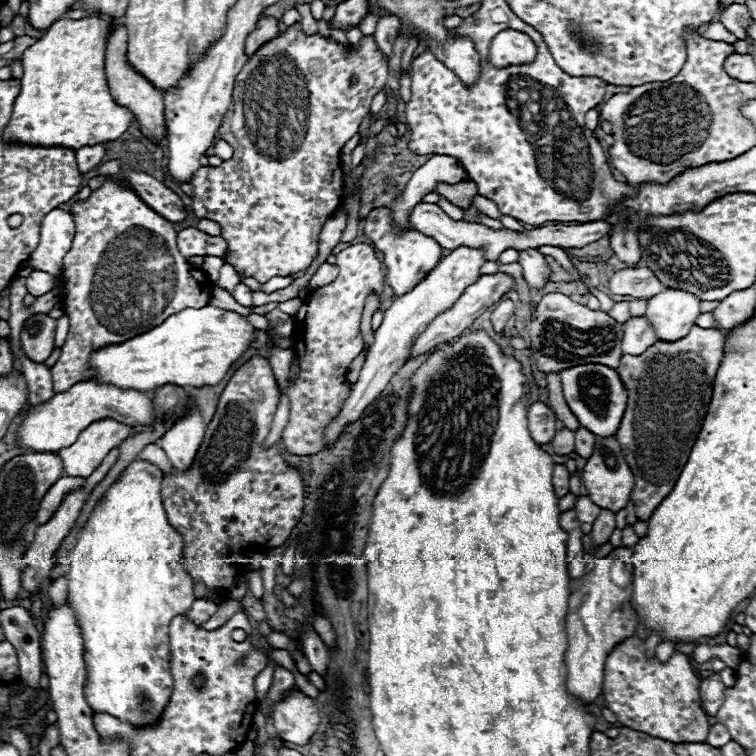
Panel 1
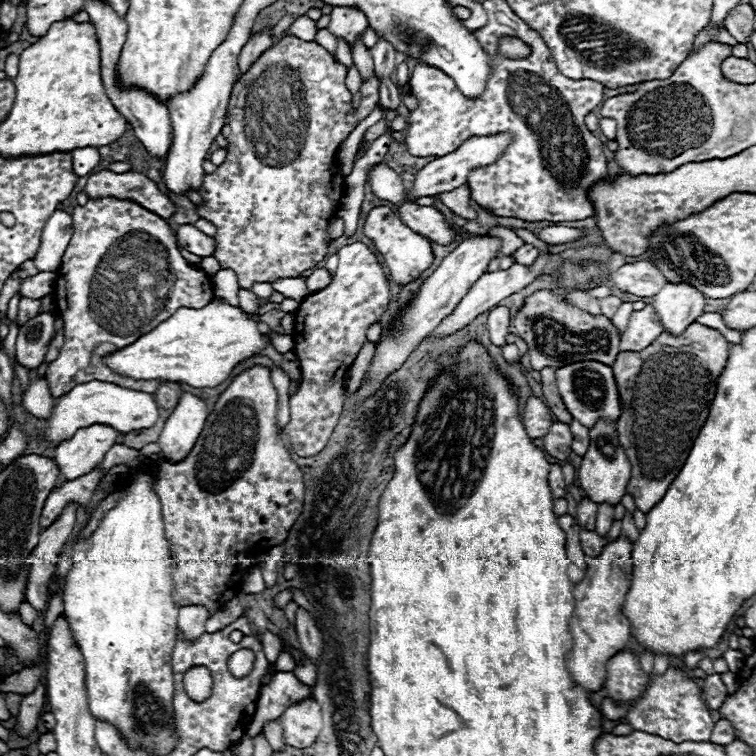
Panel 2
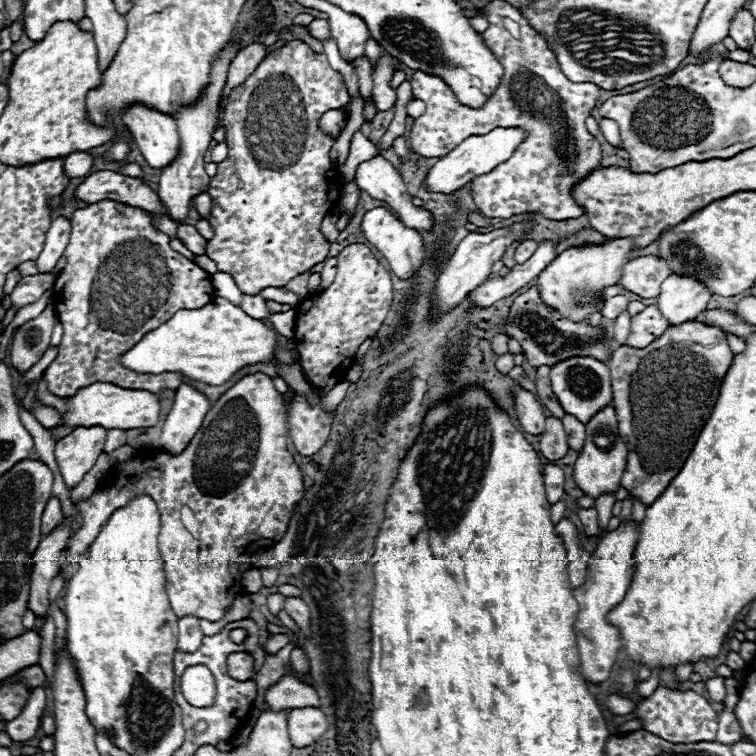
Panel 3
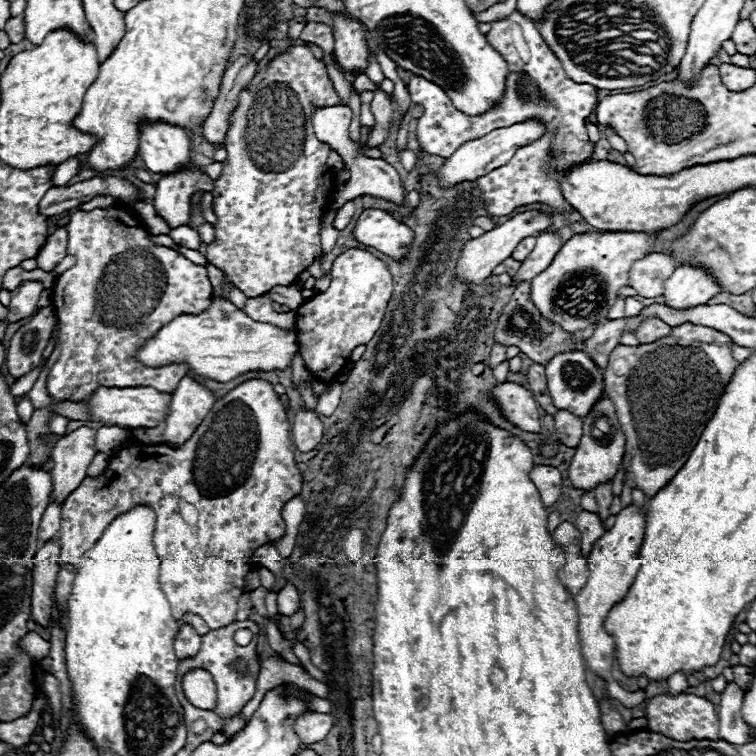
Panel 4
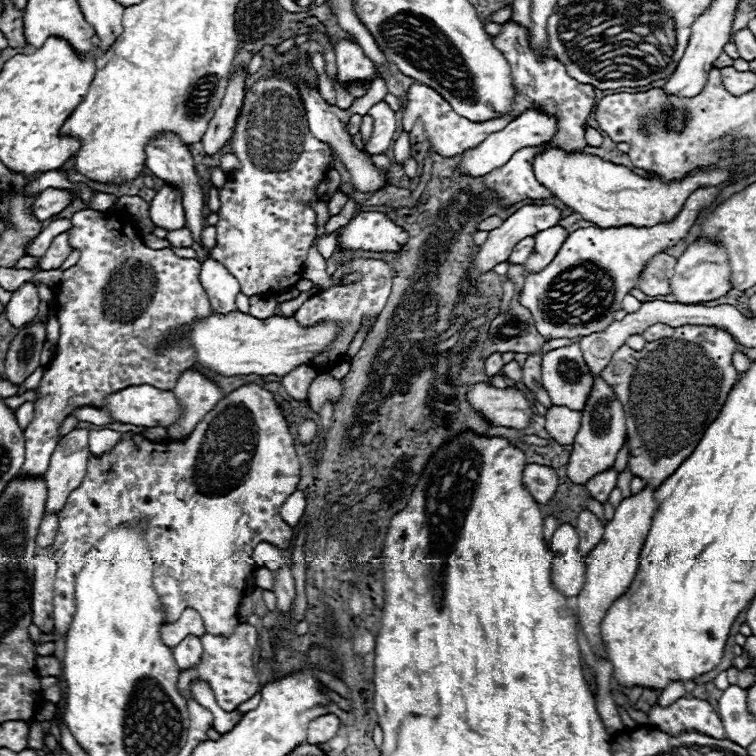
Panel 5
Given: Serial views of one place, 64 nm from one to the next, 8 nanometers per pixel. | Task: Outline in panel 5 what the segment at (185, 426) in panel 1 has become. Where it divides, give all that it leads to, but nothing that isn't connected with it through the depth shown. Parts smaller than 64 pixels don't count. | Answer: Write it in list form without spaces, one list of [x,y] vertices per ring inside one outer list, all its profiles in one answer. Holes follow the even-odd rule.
[[[188,368],[180,374],[174,386],[174,394],[186,408],[186,416],[168,426],[168,438],[172,440],[186,438],[194,430],[194,426],[206,416],[206,412],[210,412],[224,398],[222,388],[216,382],[208,380],[206,374],[198,372],[196,368]]]

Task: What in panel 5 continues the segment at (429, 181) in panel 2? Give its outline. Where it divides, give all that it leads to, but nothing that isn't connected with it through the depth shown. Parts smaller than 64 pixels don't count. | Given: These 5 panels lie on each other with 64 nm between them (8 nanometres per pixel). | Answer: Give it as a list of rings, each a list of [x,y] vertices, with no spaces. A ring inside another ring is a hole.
[[[524,110],[514,122],[510,122],[504,130],[500,132],[494,132],[490,134],[478,148],[472,148],[472,150],[464,150],[460,156],[462,156],[462,162],[458,164],[460,172],[466,172],[466,174],[472,174],[472,176],[484,176],[500,166],[504,166],[514,152],[518,152],[520,148],[524,146],[540,146],[544,142],[548,142],[558,130],[558,120],[554,116],[548,116],[540,110]]]

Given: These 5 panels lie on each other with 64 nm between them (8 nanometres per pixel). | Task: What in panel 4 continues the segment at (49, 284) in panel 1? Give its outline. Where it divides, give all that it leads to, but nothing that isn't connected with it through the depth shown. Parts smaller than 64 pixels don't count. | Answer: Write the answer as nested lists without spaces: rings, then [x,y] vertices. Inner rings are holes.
[[[22,282],[16,290],[12,290],[12,302],[8,306],[8,322],[20,322],[32,318],[36,314],[38,298],[44,286],[40,282]]]

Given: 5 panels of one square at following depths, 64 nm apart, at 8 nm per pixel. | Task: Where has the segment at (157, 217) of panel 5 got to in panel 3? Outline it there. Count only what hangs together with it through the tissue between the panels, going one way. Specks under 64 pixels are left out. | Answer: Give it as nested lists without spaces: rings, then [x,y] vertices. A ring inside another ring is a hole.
[[[230,42],[226,46],[226,50],[222,52],[222,58],[214,64],[212,68],[212,84],[206,92],[206,96],[194,104],[194,106],[188,106],[184,110],[180,110],[178,118],[176,118],[176,126],[178,126],[178,134],[180,134],[180,140],[182,140],[182,148],[180,148],[180,154],[178,158],[166,166],[162,170],[162,176],[160,176],[160,182],[158,182],[158,196],[160,196],[160,202],[162,206],[166,208],[166,214],[176,222],[180,224],[184,218],[188,218],[188,208],[190,208],[190,202],[194,196],[202,194],[208,190],[208,184],[210,184],[210,176],[204,172],[204,152],[212,140],[212,130],[214,126],[218,124],[218,102],[220,102],[220,92],[224,88],[224,82],[226,82],[226,74],[228,74],[228,66],[232,62],[232,58],[236,56],[236,44]]]

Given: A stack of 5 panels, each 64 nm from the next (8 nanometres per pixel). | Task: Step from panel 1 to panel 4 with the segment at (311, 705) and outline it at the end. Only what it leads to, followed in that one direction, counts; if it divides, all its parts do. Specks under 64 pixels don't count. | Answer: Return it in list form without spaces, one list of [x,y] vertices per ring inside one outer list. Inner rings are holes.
[[[318,712],[302,714],[296,720],[296,732],[304,744],[314,744],[314,742],[324,740],[328,732],[332,730],[332,726],[334,726],[332,716],[318,714]]]

